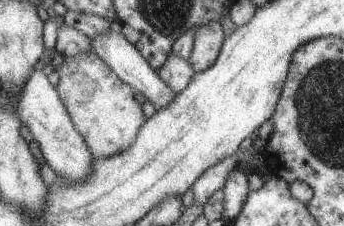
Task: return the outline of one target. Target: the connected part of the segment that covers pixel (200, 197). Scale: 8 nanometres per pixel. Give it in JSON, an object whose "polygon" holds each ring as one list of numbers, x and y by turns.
{"polygon":[[232,155,205,169,205,172,191,185,193,203,203,206,215,191,222,190,226,176,236,165,239,165,238,159]]}

